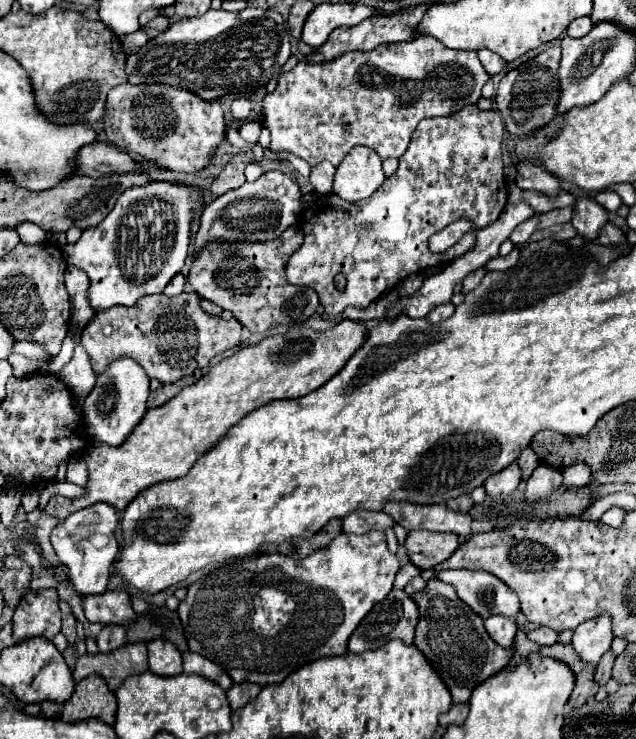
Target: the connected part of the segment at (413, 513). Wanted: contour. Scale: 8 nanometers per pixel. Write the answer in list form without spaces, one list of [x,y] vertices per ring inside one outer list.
[[[388,503],[382,509],[384,513],[388,513],[396,525],[402,525],[406,531],[414,531],[414,529],[428,529],[428,531],[452,531],[460,537],[468,537],[470,535],[470,523],[472,517],[468,513],[456,513],[450,511],[446,505],[412,505],[412,503]]]

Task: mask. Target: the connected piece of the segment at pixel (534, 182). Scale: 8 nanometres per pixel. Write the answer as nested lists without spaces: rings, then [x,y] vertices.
[[[520,161],[516,165],[518,173],[516,173],[516,185],[520,189],[534,189],[538,193],[544,193],[548,197],[554,197],[560,191],[558,179],[546,171],[542,171],[540,167],[536,167],[530,161]]]

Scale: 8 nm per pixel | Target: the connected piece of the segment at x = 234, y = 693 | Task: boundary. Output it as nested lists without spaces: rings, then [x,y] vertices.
[[[234,683],[232,685],[232,689],[228,689],[226,691],[226,695],[228,695],[228,703],[230,703],[230,709],[232,711],[236,711],[236,709],[240,709],[240,707],[244,707],[246,703],[250,703],[252,699],[256,699],[256,695],[260,693],[260,685],[256,685],[256,683]]]

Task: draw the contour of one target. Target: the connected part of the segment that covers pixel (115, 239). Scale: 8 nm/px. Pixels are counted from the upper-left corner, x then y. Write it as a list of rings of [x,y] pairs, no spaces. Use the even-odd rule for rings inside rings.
[[[148,183],[142,187],[132,187],[122,193],[116,207],[108,213],[108,217],[94,229],[86,229],[82,237],[66,251],[66,261],[78,269],[82,269],[88,279],[88,301],[96,311],[110,309],[114,305],[132,307],[140,297],[162,293],[170,279],[180,273],[188,253],[190,241],[190,221],[196,209],[202,203],[202,191],[192,187],[180,187],[172,183]]]

